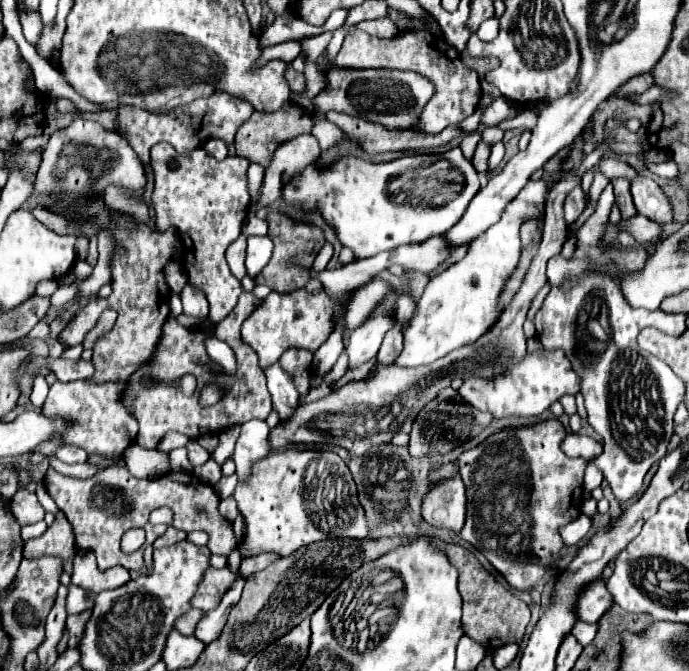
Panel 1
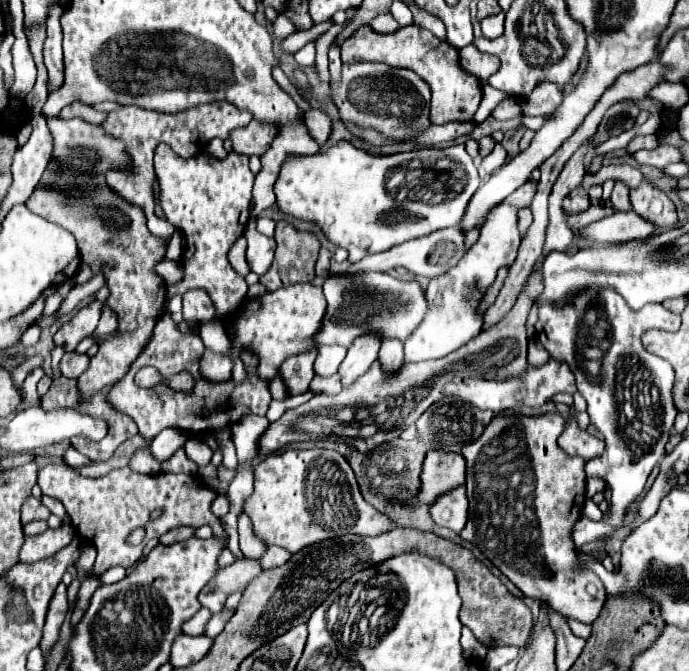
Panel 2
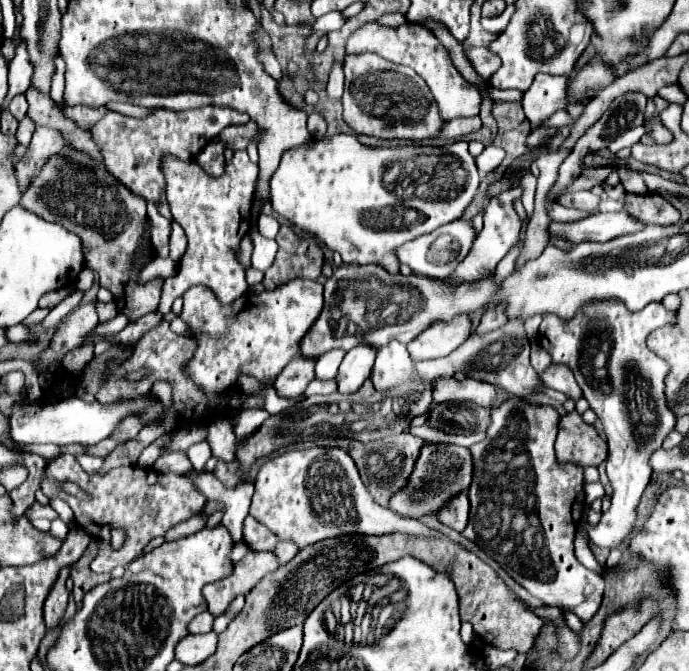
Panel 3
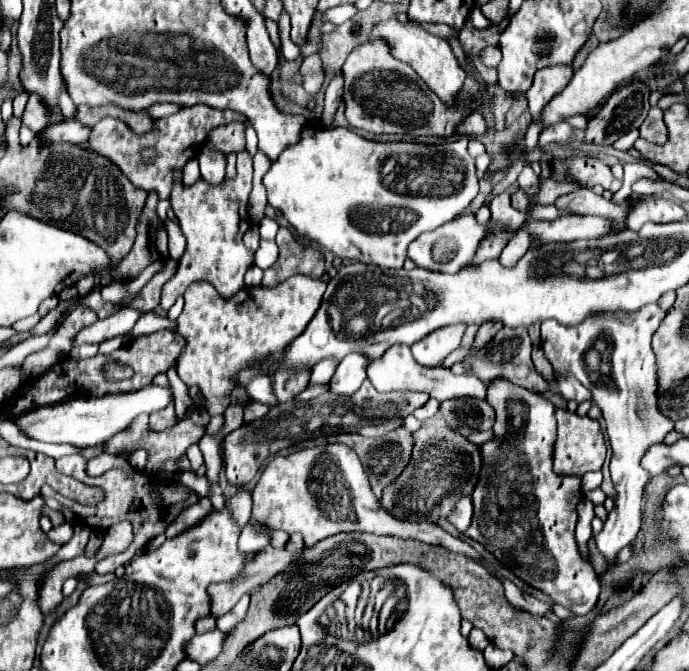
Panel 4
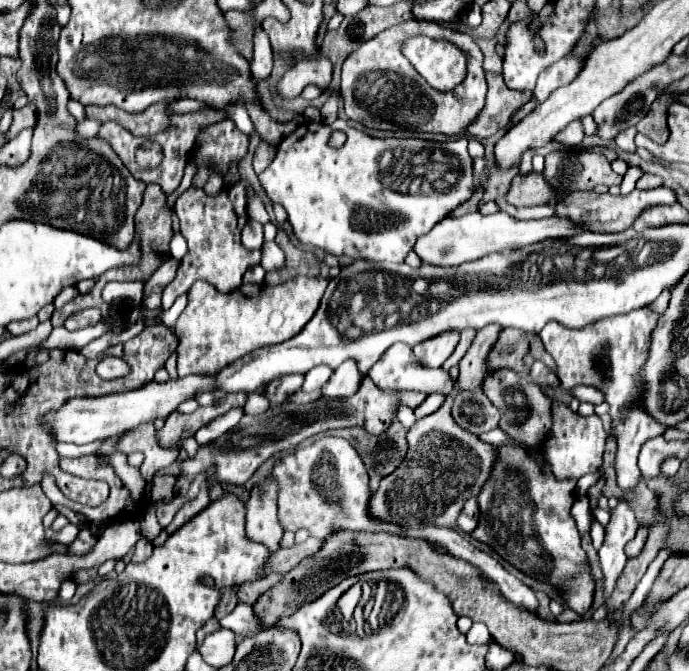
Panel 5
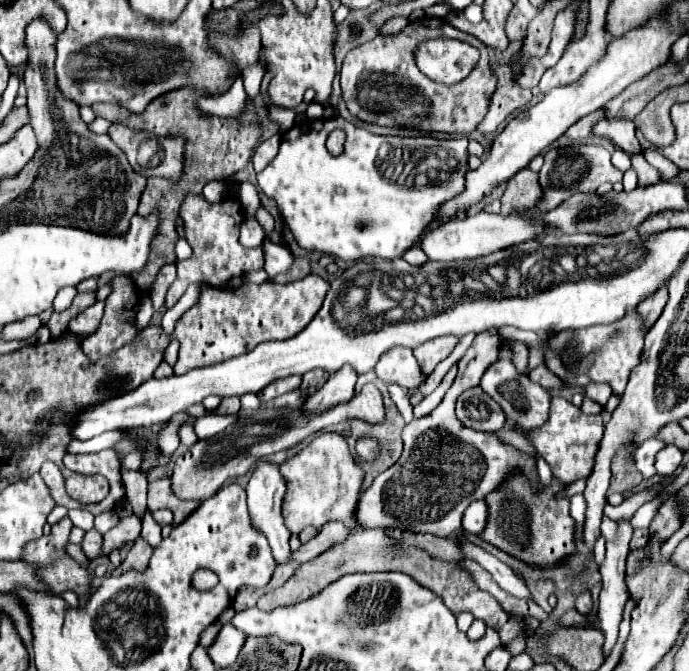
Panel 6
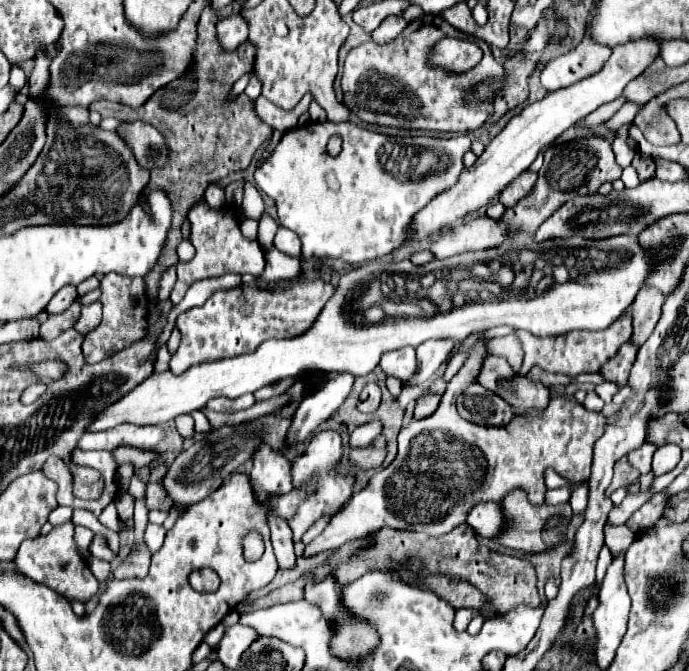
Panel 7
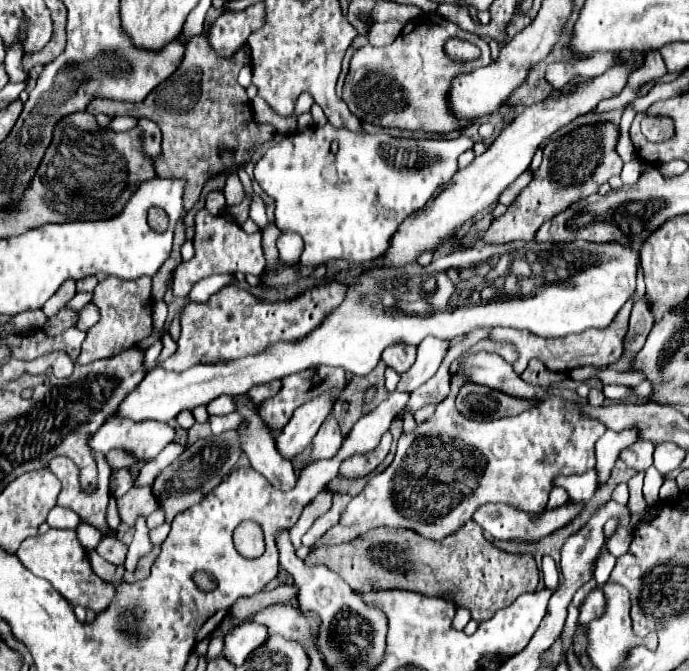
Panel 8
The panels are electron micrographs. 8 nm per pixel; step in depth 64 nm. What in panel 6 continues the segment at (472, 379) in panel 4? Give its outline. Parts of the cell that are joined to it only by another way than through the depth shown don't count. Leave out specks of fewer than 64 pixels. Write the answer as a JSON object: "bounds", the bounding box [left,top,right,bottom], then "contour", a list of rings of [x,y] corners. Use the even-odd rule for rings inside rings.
{"bounds":[374,348,426,390],"contour":[[[390,348],[388,352],[384,352],[384,356],[378,360],[374,374],[382,380],[382,382],[394,382],[406,390],[418,388],[424,384],[426,376],[422,374],[414,354],[410,348]]]}

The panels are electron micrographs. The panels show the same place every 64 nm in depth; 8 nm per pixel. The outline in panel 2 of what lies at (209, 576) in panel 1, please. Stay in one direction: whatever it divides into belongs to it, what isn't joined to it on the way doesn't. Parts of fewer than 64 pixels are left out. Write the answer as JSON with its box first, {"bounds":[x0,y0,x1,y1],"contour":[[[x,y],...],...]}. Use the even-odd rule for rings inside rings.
{"bounds":[198,558,262,612],"contour":[[[242,558],[226,568],[220,568],[216,576],[200,590],[198,602],[208,608],[210,612],[220,612],[224,606],[224,600],[234,592],[234,590],[244,590],[252,578],[256,578],[262,572],[258,560]]]}

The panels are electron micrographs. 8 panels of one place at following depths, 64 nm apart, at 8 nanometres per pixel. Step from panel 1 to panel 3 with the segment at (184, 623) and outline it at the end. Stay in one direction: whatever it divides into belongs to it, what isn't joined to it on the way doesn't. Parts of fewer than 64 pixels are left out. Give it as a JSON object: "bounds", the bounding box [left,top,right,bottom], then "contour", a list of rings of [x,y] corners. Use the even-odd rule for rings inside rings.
{"bounds":[190,612,214,634],"contour":[[[210,612],[198,614],[190,622],[190,634],[206,634],[206,632],[210,632],[212,630],[212,622],[214,622],[214,616]]]}

